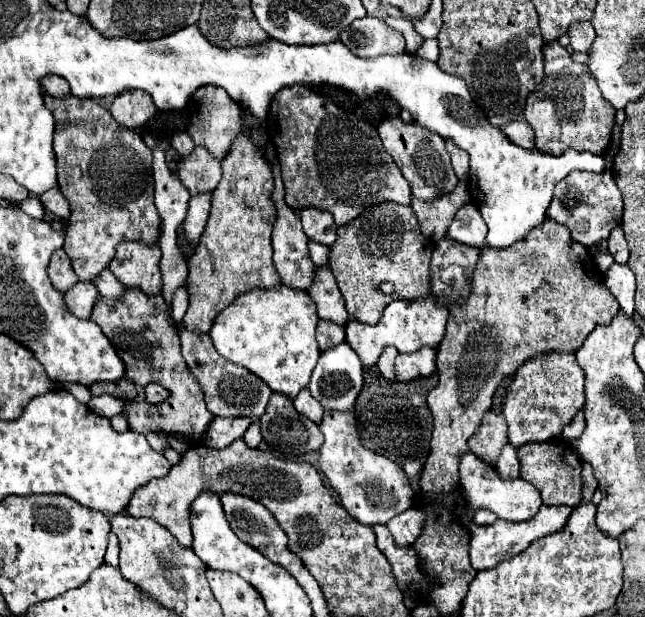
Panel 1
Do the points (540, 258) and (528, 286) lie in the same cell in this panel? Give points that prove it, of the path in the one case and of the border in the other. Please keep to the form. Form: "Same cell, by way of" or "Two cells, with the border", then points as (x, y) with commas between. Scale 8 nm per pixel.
Same cell, by way of (537, 277)

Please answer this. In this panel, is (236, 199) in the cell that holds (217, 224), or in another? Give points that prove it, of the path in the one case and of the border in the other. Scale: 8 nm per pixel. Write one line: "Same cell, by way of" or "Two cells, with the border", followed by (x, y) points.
Same cell, by way of (232, 215)

